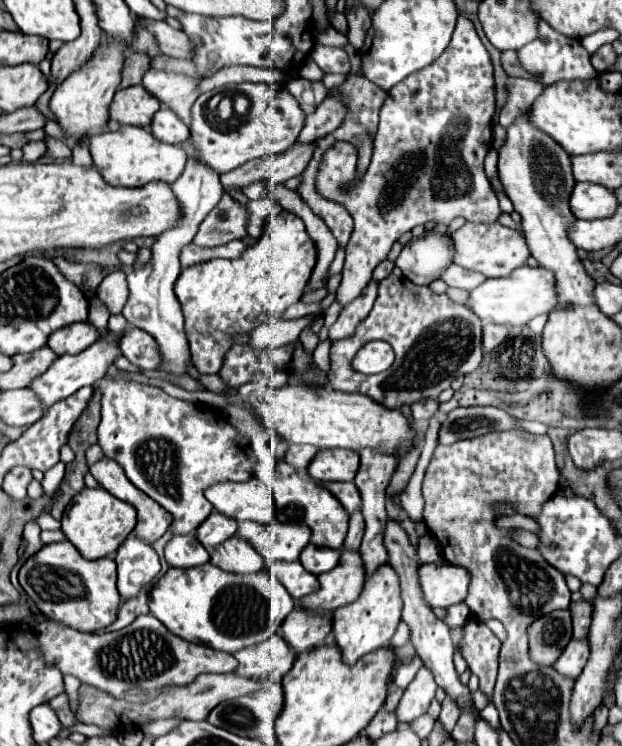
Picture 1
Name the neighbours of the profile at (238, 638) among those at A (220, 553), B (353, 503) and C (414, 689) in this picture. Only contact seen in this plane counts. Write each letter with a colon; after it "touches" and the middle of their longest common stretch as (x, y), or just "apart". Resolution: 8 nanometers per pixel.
A: touches (233, 572)
B: apart
C: apart

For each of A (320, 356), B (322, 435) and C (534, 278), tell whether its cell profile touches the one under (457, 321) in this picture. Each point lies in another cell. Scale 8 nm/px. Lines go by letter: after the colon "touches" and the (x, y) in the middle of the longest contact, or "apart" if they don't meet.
A: touches (328, 358)
B: touches (363, 394)
C: touches (474, 313)

